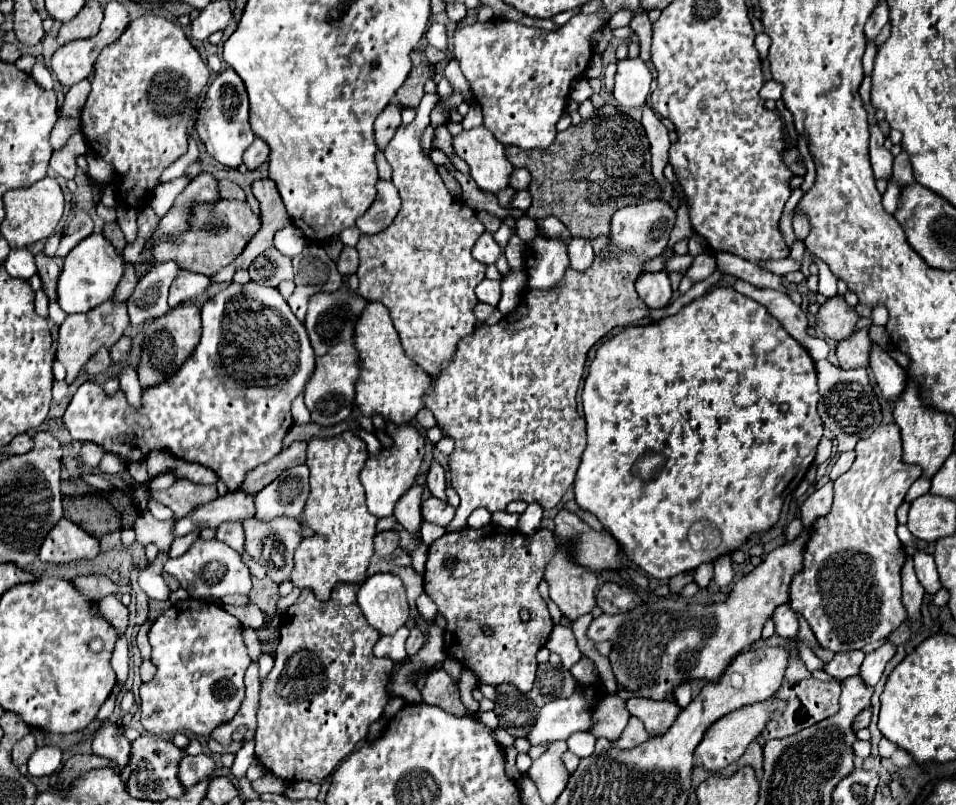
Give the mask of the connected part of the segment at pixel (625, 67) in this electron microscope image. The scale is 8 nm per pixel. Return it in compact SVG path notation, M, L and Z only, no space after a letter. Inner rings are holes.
M623 59L617 65L613 97L623 107L643 107L647 103L649 85L651 85L651 71L645 61L637 59Z

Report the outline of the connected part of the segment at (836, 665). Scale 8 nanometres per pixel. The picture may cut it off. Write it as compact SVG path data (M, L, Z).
M845 651L845 653L837 653L827 665L825 665L825 673L829 673L831 677L843 681L847 677L859 675L859 667L863 663L865 653L863 651Z

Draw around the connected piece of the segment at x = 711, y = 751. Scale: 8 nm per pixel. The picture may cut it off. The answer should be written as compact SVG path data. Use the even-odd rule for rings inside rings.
M771 697L771 699L763 701L763 703L755 703L755 705L749 705L749 707L741 707L741 709L737 709L737 711L721 717L719 721L715 721L715 723L707 729L705 737L703 737L701 743L697 745L697 749L695 749L697 759L699 759L699 761L703 763L703 767L709 769L709 771L719 771L719 769L727 767L729 763L735 763L735 761L743 755L743 751L747 749L747 745L763 731L765 723L769 721L769 715L771 715L775 709L783 709L783 707L785 707L785 701L779 701L779 699L773 699L773 697Z

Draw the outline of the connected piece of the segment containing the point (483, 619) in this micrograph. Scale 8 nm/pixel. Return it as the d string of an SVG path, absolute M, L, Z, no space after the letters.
M497 525L471 529L465 527L455 533L445 533L429 547L429 559L423 575L425 591L437 603L439 613L447 619L445 629L445 649L455 655L457 661L471 669L481 683L501 685L513 683L519 691L531 691L537 671L535 653L545 645L553 629L553 621L547 609L547 601L539 593L539 583L545 575L545 565L555 555L553 533L549 529L539 529L531 535L519 531L507 531L507 535L497 537Z

